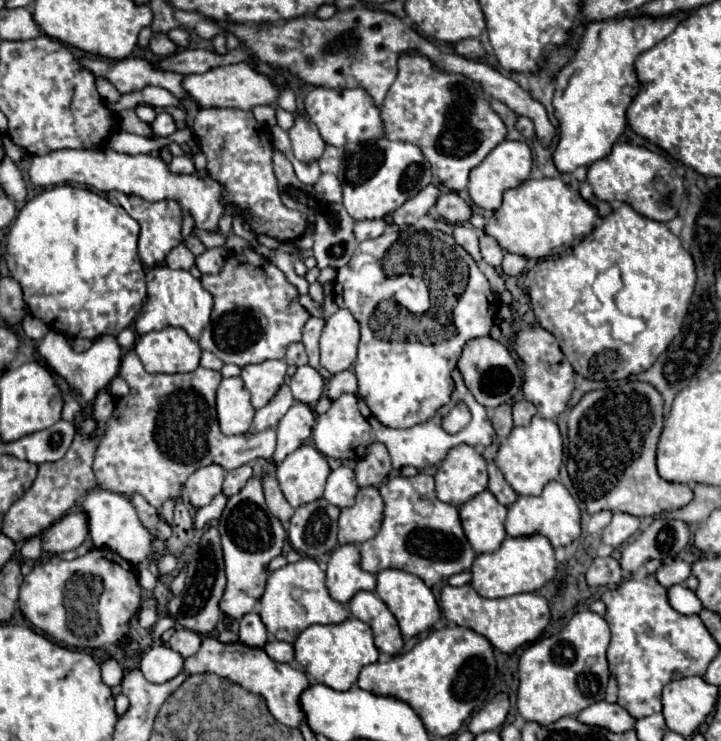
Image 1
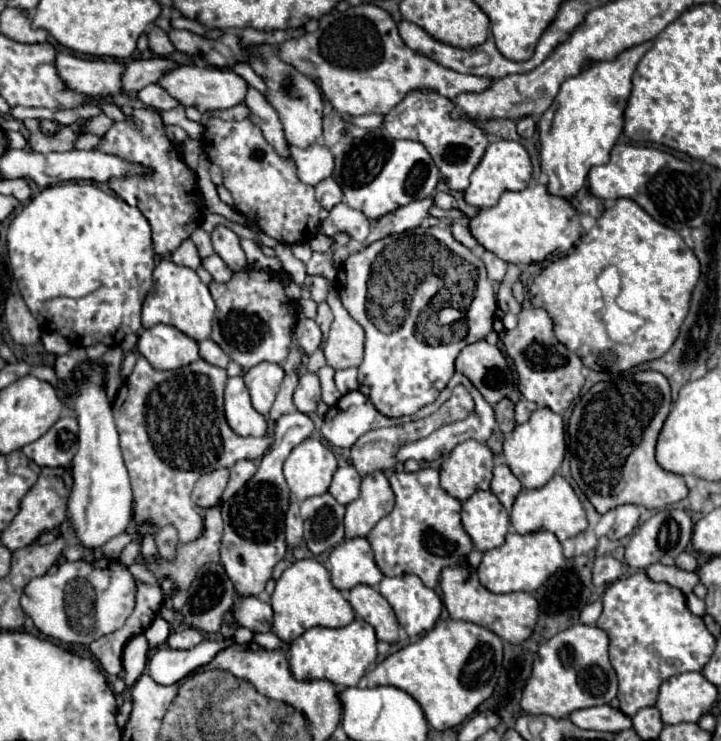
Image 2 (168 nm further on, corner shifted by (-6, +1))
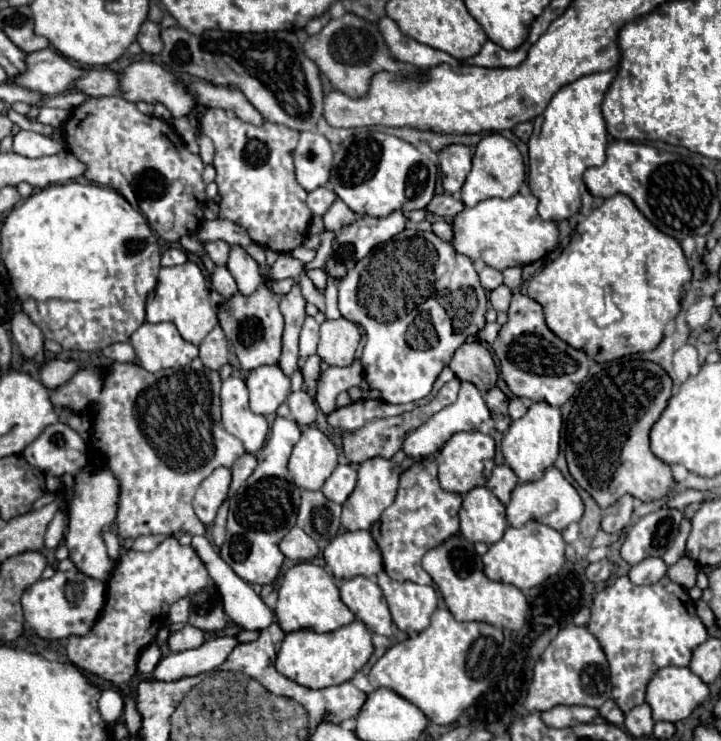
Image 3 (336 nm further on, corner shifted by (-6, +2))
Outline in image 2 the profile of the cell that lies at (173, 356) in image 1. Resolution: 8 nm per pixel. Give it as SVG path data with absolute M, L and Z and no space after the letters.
M156 325L140 331L138 351L158 371L178 369L194 363L200 357L198 343L170 325Z

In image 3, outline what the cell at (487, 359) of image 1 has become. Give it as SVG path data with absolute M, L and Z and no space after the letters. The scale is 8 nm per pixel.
M480 342L462 344L450 360L450 370L456 374L458 380L472 382L482 392L496 386L498 374L496 374L492 354Z

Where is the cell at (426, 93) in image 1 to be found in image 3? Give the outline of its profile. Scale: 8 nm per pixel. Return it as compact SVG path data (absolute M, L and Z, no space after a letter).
M454 144L444 148L442 152L438 152L438 162L442 168L442 186L446 192L454 194L460 192L468 172L470 172L470 150L468 146L462 144Z

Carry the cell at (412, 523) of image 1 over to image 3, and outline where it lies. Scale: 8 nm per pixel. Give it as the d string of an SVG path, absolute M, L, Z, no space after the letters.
M434 456L422 458L418 462L414 462L406 472L402 472L400 476L400 486L398 486L398 494L394 498L394 502L382 512L380 520L372 526L372 534L374 540L378 542L378 548L382 550L382 558L384 558L384 570L398 582L410 580L416 584L432 584L432 578L428 576L428 572L422 568L422 556L434 548L440 546L446 538L450 538L452 534L456 534L460 530L460 522L458 522L458 510L462 504L462 496L454 494L454 492L446 492L440 488L438 478L436 478L436 462Z

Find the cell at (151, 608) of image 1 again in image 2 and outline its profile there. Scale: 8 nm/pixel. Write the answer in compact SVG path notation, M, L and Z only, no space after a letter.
M158 615L158 617L150 623L150 627L144 631L144 635L146 635L150 647L162 645L162 643L166 643L166 639L168 639L168 635L170 635L170 625Z

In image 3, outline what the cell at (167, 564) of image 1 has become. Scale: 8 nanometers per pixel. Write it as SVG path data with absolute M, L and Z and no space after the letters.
M140 536L134 540L134 550L142 550L142 552L148 552L148 550L154 550L158 544L162 542L162 536Z

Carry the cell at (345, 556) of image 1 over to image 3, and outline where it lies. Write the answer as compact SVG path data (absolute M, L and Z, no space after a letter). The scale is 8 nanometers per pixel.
M368 530L344 532L336 536L326 546L324 560L338 580L354 576L374 578L382 570L382 556Z

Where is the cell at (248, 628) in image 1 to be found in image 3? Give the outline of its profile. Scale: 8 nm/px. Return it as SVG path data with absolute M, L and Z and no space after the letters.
M192 536L192 544L194 552L198 554L198 558L204 562L210 580L216 584L220 596L222 596L222 604L224 604L224 612L240 626L246 630L264 630L274 622L274 612L260 600L260 596L252 590L252 586L248 582L244 582L242 578L238 578L234 574L234 570L218 556L218 552L212 548L212 544L208 542L206 536Z

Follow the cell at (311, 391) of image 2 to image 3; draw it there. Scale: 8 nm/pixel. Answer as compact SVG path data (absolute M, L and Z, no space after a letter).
M298 390L298 392L292 392L288 396L288 408L290 408L290 416L292 420L298 424L298 426L312 426L314 420L316 420L316 402L304 392L304 390Z

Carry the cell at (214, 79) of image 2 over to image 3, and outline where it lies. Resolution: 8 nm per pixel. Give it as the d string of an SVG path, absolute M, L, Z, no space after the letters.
M132 62L124 70L120 70L118 82L120 82L120 96L126 98L128 102L134 102L134 104L138 104L138 102L158 104L160 102L176 118L188 116L190 110L194 108L194 98L192 98L192 94L188 94L186 86L172 72L166 72L160 64L154 64L154 62Z

